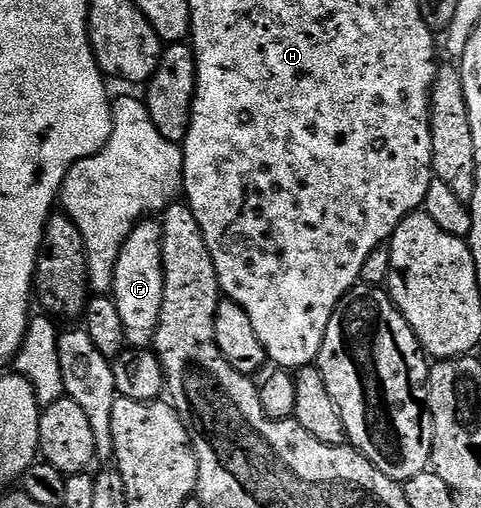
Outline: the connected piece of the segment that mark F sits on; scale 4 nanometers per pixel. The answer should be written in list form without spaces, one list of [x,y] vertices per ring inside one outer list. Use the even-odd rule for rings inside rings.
[[[146,219],[138,223],[127,235],[123,247],[119,251],[119,259],[115,263],[115,279],[111,290],[111,298],[118,308],[119,316],[123,321],[123,331],[126,342],[133,347],[152,346],[153,337],[159,327],[159,315],[163,311],[163,287],[165,276],[163,275],[163,231],[160,220]]]

